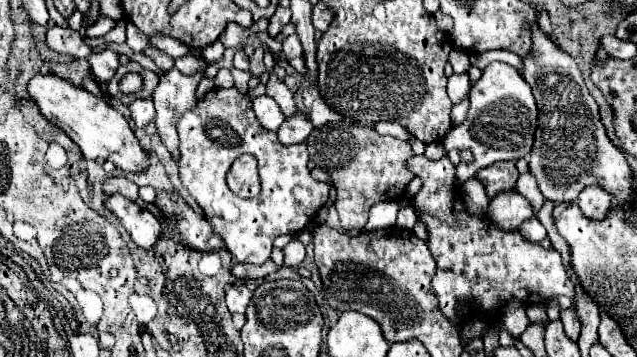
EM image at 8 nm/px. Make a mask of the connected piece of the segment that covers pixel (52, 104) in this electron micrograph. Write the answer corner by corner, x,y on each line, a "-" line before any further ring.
54,74
34,76
28,82
28,94
40,108
42,116
54,126
58,126
72,142
80,146
84,158
110,160
116,164
116,168
130,172
146,168
146,152
140,148
126,118
120,112
116,112
110,104
106,104
102,96
94,96
84,88
78,88
72,82
62,80

